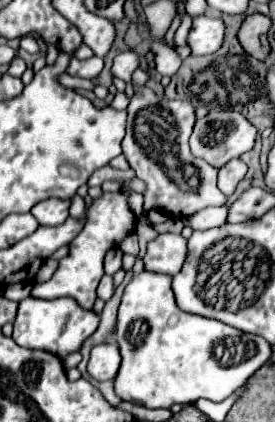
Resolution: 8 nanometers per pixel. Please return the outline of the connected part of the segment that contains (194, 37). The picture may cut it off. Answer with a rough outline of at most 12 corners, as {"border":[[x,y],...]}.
{"border":[[220,16],[194,18],[188,46],[194,56],[220,50],[226,24]]}

